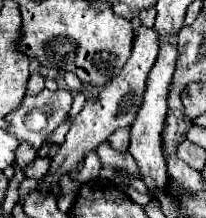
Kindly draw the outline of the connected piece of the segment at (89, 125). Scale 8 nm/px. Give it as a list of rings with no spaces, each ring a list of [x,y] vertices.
[[[140,26],[138,30],[138,36],[136,36],[136,42],[132,46],[132,56],[128,58],[126,66],[120,70],[120,74],[98,94],[98,98],[90,100],[84,104],[82,112],[74,118],[72,126],[70,126],[70,132],[66,134],[66,142],[60,146],[58,154],[52,158],[52,170],[50,170],[50,176],[44,180],[46,184],[52,182],[52,180],[58,180],[60,174],[64,172],[72,172],[76,170],[78,162],[90,152],[90,150],[96,150],[102,142],[108,140],[108,136],[118,130],[118,128],[124,128],[124,126],[130,126],[136,118],[136,112],[142,104],[142,98],[144,98],[144,90],[146,90],[146,78],[148,78],[148,72],[150,68],[154,66],[156,62],[156,56],[158,56],[158,34],[156,30],[152,28],[144,28]]]

